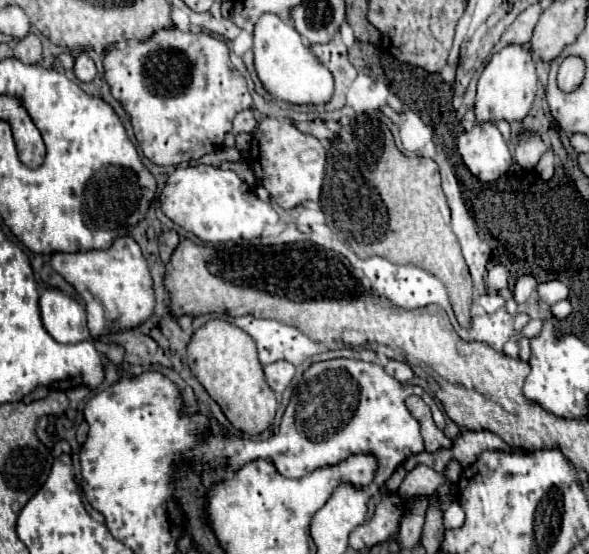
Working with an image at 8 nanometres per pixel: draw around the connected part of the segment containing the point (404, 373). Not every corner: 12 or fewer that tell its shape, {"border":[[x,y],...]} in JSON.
{"border":[[386,363],[386,373],[394,379],[408,383],[414,377],[406,363]]}

